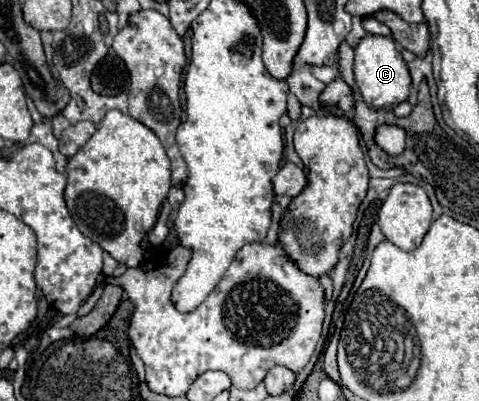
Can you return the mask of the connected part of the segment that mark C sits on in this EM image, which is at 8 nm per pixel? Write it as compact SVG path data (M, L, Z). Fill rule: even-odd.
M366 35L360 39L358 47L354 47L354 75L356 75L356 85L360 89L362 99L366 101L368 107L374 109L390 109L402 101L408 99L410 95L410 73L408 67L400 55L400 51L394 45L392 37L382 37L382 35Z

